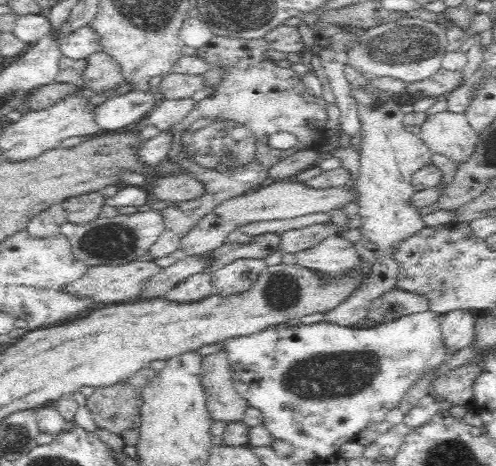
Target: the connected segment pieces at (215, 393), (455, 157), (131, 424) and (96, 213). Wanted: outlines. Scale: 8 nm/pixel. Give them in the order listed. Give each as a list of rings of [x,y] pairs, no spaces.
[[[224,347],[201,358],[200,376],[212,420],[225,423],[242,421],[249,404],[233,385],[227,350]]]
[[[444,110],[430,115],[422,124],[421,139],[432,154],[442,154],[456,165],[461,165],[476,151],[480,133],[468,122],[465,113]]]
[[[148,367],[114,386],[96,388],[86,403],[95,424],[119,435],[128,428],[137,428],[143,388],[156,375]]]
[[[91,193],[70,198],[62,203],[66,210],[66,220],[74,225],[86,225],[101,217],[105,198],[102,194]]]

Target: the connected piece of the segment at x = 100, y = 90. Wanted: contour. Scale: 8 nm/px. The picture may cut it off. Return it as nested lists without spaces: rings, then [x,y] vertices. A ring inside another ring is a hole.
[[[99,51],[87,58],[83,80],[79,85],[92,94],[106,94],[122,86],[123,81],[119,64],[116,64],[107,54]]]

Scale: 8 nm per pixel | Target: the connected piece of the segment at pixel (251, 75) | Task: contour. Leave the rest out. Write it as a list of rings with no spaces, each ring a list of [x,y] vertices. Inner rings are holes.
[[[216,35],[197,49],[198,57],[210,68],[223,66],[225,74],[211,96],[198,101],[182,122],[169,129],[173,140],[167,156],[180,163],[186,173],[202,182],[207,190],[197,200],[175,203],[161,212],[165,230],[150,246],[148,259],[167,257],[179,250],[182,238],[218,206],[260,188],[267,179],[267,171],[277,160],[302,149],[318,147],[329,135],[326,129],[329,103],[308,93],[302,76],[290,67],[274,65],[273,60],[264,55],[266,50],[265,37],[246,40]],[[280,131],[294,134],[297,143],[284,150],[271,147],[268,138]]]

